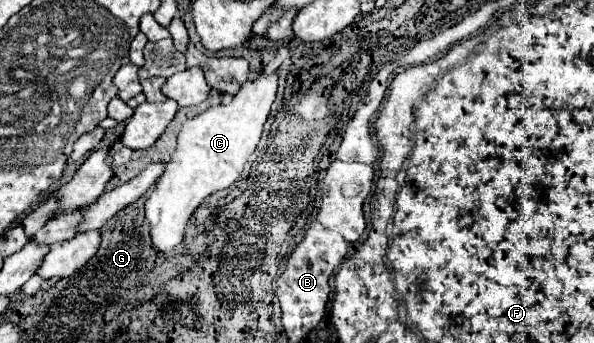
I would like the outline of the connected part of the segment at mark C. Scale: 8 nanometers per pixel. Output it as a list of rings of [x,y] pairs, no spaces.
[[[278,72],[254,74],[232,96],[230,104],[220,104],[204,110],[192,120],[186,120],[178,132],[178,144],[172,160],[146,202],[146,218],[152,226],[150,236],[158,252],[168,252],[184,238],[184,228],[196,206],[210,194],[234,184],[260,142],[262,126],[270,114],[270,106],[278,90]]]

